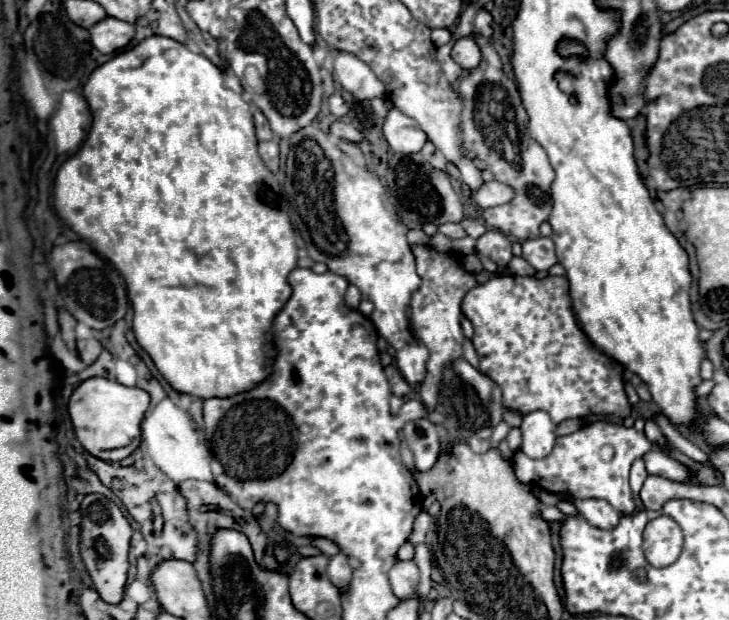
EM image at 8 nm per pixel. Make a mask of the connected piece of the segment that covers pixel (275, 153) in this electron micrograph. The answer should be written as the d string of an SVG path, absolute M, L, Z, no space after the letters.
M261 141L259 143L259 155L265 161L265 165L277 173L279 169L279 145L275 141Z

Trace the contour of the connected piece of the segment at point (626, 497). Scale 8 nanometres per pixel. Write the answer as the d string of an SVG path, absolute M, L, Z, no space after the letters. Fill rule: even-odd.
M595 421L575 433L557 437L555 449L545 459L529 459L521 451L513 455L513 469L519 483L541 487L549 493L571 495L573 499L605 499L619 513L629 515L635 511L633 493L629 487L629 463L651 451L653 443L641 431L611 421ZM603 449L603 457L601 457Z

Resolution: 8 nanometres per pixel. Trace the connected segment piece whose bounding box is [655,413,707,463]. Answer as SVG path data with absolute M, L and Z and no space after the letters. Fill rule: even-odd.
M657 413L655 415L655 421L657 425L661 427L661 431L667 435L667 439L673 443L675 449L679 449L681 453L685 453L687 457L691 457L693 461L699 461L699 463L707 463L707 453L703 449L699 449L693 441L689 441L687 437L683 437L679 433L679 429L663 415L663 413Z

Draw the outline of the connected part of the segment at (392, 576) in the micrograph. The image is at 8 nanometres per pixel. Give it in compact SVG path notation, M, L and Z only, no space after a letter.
M413 559L397 561L389 571L389 583L391 583L397 599L401 599L401 601L413 599L417 593L417 585L419 585L419 569L417 569L415 561Z

